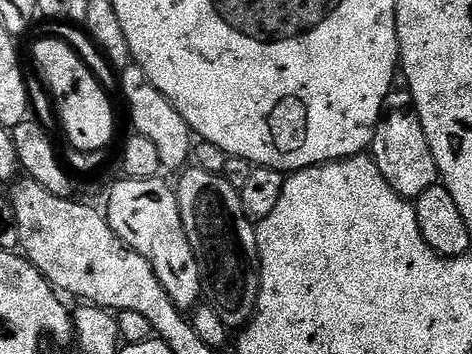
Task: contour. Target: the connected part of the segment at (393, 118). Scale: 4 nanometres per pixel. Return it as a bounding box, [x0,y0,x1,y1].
[369,89,439,199]

